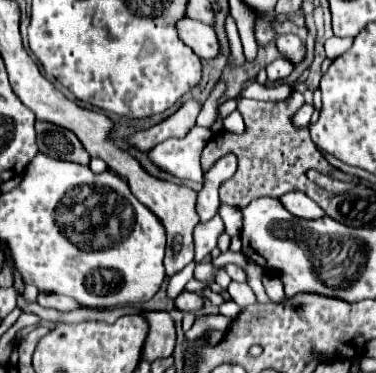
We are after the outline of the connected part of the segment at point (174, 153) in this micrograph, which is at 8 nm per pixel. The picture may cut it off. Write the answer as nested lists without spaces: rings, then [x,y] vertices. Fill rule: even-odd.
[[[193,127],[191,133],[185,137],[171,137],[165,139],[163,143],[155,145],[149,151],[149,157],[155,165],[161,169],[173,173],[179,179],[193,179],[201,183],[203,179],[203,169],[199,163],[201,149],[207,145],[211,139],[211,131],[203,127]]]

